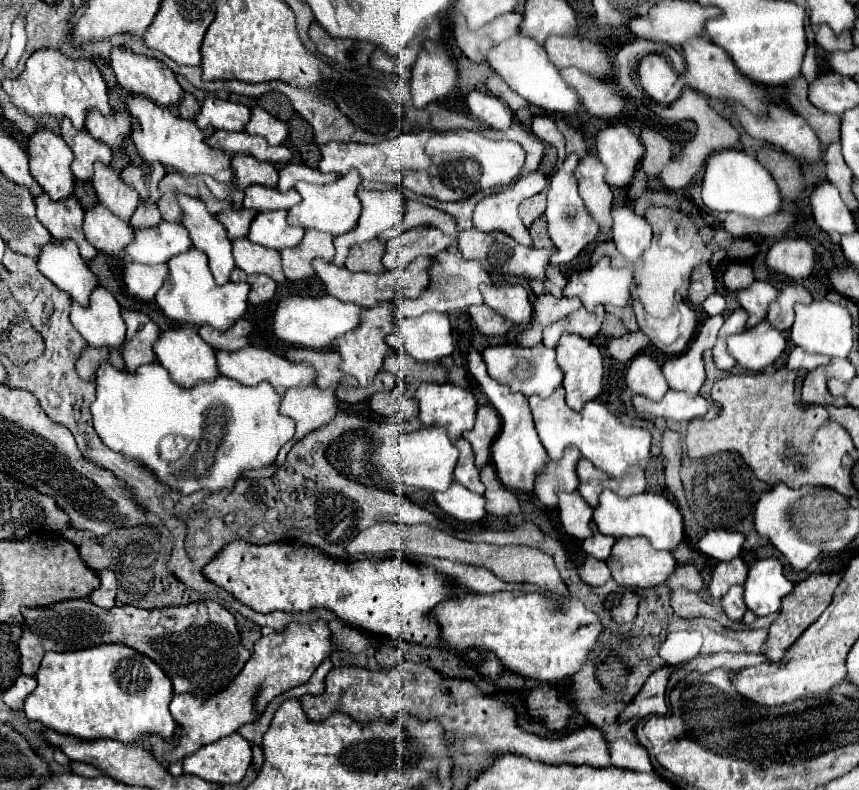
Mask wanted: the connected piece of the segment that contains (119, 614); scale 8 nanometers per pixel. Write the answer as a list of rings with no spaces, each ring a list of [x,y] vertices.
[[[67,600],[57,602],[49,608],[25,608],[23,612],[25,624],[23,624],[23,636],[19,640],[21,650],[21,672],[33,676],[43,660],[43,654],[47,650],[79,650],[89,648],[93,644],[101,642],[123,642],[131,648],[137,648],[137,652],[153,658],[165,672],[169,672],[169,678],[173,680],[175,694],[213,694],[223,690],[237,672],[245,666],[251,652],[241,644],[241,634],[237,630],[235,618],[229,610],[225,610],[221,604],[213,600],[201,600],[191,602],[187,606],[167,606],[167,608],[155,608],[155,610],[141,610],[135,606],[115,606],[111,610],[97,608],[91,604],[91,600]]]

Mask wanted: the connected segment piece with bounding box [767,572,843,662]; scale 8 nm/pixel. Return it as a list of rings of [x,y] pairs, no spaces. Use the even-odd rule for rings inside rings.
[[[843,572],[839,574],[811,574],[807,580],[799,582],[789,596],[785,596],[781,614],[779,618],[771,624],[769,628],[769,638],[767,638],[767,658],[777,662],[783,658],[787,648],[825,612],[825,608],[831,604],[833,590],[839,586]]]

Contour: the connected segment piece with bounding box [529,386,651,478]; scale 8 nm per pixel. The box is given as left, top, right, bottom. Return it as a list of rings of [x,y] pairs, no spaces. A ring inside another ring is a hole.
[[[559,386],[553,390],[549,398],[533,396],[529,398],[529,404],[531,404],[531,412],[533,412],[539,438],[549,458],[553,460],[561,458],[563,450],[569,448],[569,444],[573,444],[575,448],[579,448],[581,456],[590,460],[595,468],[607,472],[613,478],[621,478],[629,464],[649,458],[651,434],[645,428],[623,426],[620,418],[611,414],[607,406],[597,400],[587,402],[581,412],[575,412],[565,404],[565,390],[563,386]]]

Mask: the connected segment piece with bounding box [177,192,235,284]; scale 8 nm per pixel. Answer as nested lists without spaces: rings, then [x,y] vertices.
[[[177,192],[177,202],[183,210],[181,224],[189,230],[193,246],[201,248],[207,254],[215,282],[229,282],[229,272],[235,268],[235,262],[231,254],[231,240],[227,238],[223,224],[213,214],[209,214],[201,198]]]

